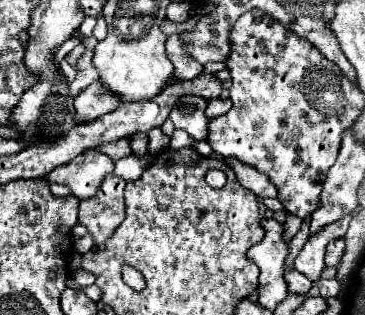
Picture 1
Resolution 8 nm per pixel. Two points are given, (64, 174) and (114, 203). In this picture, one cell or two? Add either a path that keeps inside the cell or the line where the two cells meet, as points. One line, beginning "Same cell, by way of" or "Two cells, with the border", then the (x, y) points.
Two cells, with the border (80, 200), (92, 199), (93, 195), (97, 194), (98, 188), (101, 186), (101, 181), (107, 175), (109, 175), (109, 173), (113, 173)

